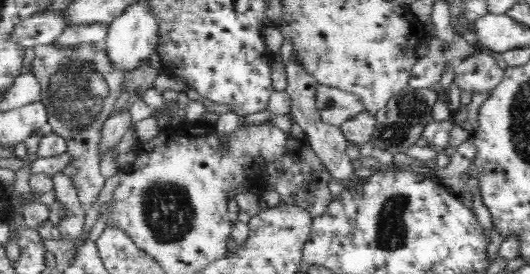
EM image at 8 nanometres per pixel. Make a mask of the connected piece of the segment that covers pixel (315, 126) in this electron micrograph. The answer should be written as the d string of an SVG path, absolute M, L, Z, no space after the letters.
M295 50L291 53L290 62L285 70L287 73L287 88L285 90L291 97L290 113L293 119L303 129L312 149L316 152L318 158L326 164L326 168L332 173L332 176L338 179L346 192L356 193L356 187L362 187L364 178L356 177L356 169L352 165L353 159L347 155L349 141L346 139L342 128L324 121L316 107L316 92L320 85L319 81L305 69Z

